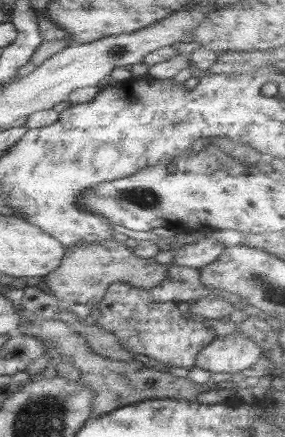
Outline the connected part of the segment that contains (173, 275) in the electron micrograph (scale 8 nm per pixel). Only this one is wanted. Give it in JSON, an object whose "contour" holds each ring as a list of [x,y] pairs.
{"contour":[[[169,264],[168,277],[149,289],[149,297],[154,302],[180,303],[198,300],[212,292],[199,281],[197,269]]]}

